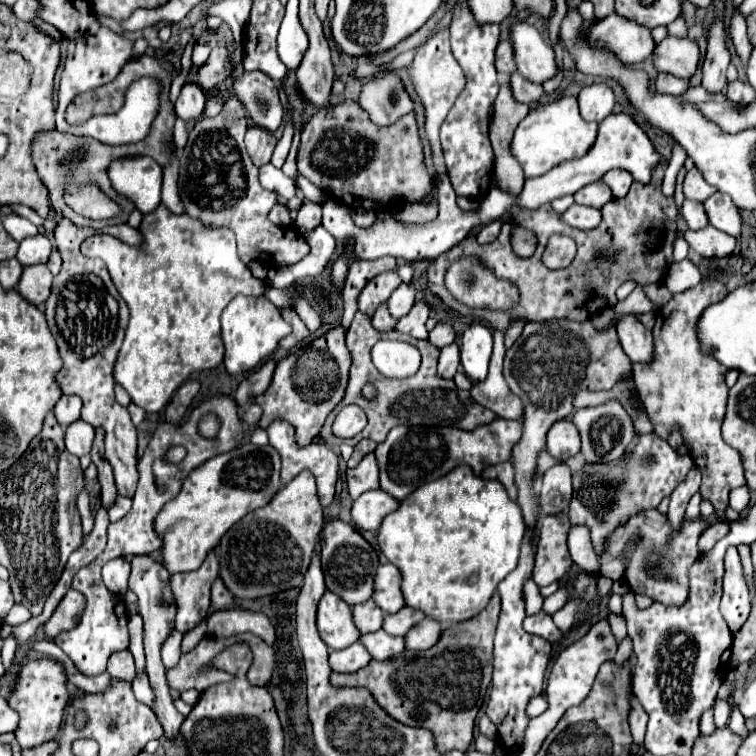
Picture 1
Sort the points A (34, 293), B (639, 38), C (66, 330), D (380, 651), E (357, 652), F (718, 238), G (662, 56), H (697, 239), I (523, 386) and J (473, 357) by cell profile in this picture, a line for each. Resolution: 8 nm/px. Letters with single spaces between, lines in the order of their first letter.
A
B
C
D
E
F H
G
I
J

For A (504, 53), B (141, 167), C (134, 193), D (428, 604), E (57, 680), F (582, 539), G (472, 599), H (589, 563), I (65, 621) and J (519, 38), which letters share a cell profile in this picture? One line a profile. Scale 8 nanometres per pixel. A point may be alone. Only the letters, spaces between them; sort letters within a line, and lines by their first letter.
A
B C
D G
E
F H
I
J

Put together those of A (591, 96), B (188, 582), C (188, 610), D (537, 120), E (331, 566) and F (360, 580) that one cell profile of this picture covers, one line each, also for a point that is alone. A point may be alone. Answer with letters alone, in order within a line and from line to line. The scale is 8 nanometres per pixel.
A
B C
D
E F

